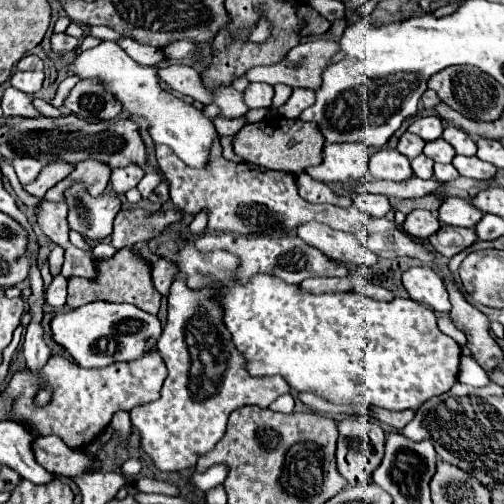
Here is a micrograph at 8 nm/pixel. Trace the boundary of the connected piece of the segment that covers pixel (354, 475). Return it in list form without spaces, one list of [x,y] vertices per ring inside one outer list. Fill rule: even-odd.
[[[342,419],[338,425],[338,449],[336,449],[336,467],[338,473],[348,481],[350,487],[360,483],[374,483],[372,473],[384,457],[384,429],[378,423],[360,421],[360,419]]]

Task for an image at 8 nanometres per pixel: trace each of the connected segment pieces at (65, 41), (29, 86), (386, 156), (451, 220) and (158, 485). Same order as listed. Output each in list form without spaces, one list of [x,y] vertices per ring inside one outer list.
[[[54,33],[52,35],[52,49],[58,53],[68,51],[68,45],[78,45],[78,41],[66,33]]]
[[[16,71],[10,77],[10,85],[16,87],[18,91],[28,93],[28,95],[40,91],[42,89],[42,81],[44,81],[44,73],[42,71]]]
[[[382,149],[370,155],[370,175],[374,179],[390,179],[390,181],[404,181],[412,177],[410,161],[398,153],[396,149]]]
[[[456,197],[444,199],[444,203],[438,209],[438,221],[454,227],[474,227],[482,219],[482,215],[482,211]]]
[[[148,477],[138,479],[136,487],[138,487],[140,491],[144,491],[144,493],[164,493],[164,495],[176,495],[176,493],[178,493],[178,489],[176,489],[176,487],[172,487],[172,485],[164,483],[164,481],[148,479]]]

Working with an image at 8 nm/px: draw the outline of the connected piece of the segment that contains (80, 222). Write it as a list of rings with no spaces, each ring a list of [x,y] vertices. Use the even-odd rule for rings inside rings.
[[[76,185],[66,193],[66,203],[70,207],[70,229],[90,239],[102,239],[112,233],[114,217],[120,211],[120,199],[114,193],[90,197],[82,185]]]

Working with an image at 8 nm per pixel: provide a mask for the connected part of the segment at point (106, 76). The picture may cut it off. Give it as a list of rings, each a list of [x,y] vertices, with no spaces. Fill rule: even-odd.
[[[102,41],[98,47],[78,53],[76,59],[68,65],[68,73],[80,77],[80,81],[96,79],[116,101],[120,101],[124,113],[128,113],[130,117],[146,119],[148,133],[154,143],[168,145],[190,167],[204,167],[216,129],[212,121],[204,117],[194,105],[184,103],[170,91],[164,91],[160,87],[158,71],[160,67],[146,67],[136,63],[114,41]]]

